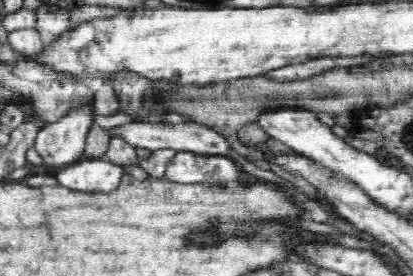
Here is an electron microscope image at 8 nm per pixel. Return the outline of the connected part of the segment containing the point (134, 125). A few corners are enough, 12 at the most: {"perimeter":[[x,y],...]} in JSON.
{"perimeter":[[131,121],[114,127],[131,146],[228,156],[231,144],[199,123]]}

